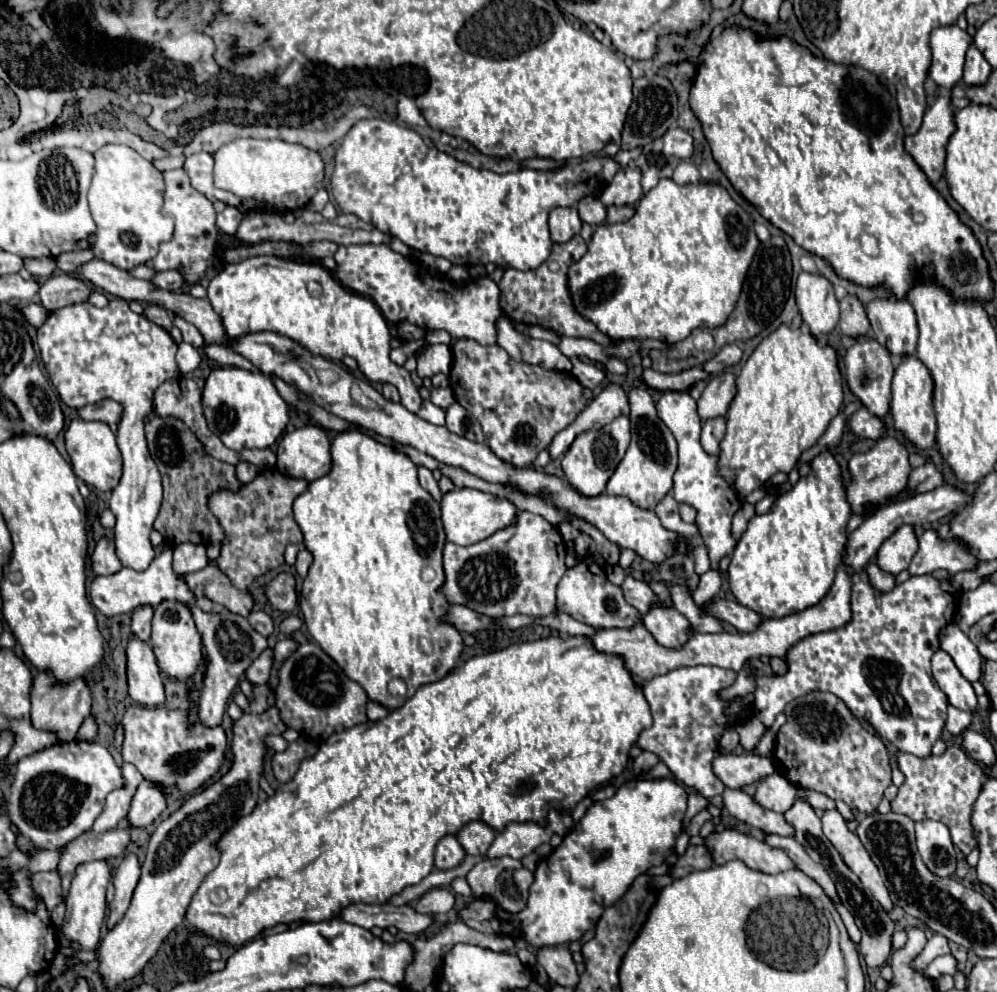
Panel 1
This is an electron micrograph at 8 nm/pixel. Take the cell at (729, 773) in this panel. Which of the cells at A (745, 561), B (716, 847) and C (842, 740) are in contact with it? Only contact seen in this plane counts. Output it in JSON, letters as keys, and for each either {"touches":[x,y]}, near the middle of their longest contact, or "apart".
{"A":"apart","B":"apart","C":{"touches":[774,763]}}

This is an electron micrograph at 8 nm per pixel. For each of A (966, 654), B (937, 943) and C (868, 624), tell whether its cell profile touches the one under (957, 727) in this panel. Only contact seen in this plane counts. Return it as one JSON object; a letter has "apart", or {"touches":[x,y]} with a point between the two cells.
{"A":"apart","B":"apart","C":{"touches":[946,716]}}

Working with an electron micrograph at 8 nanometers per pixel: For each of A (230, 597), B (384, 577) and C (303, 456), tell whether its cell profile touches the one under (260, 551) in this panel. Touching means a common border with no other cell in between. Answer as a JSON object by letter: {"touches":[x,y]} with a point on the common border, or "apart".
{"A":{"touches":[228,577]},"B":{"touches":[295,518]},"C":{"touches":[291,477]}}

